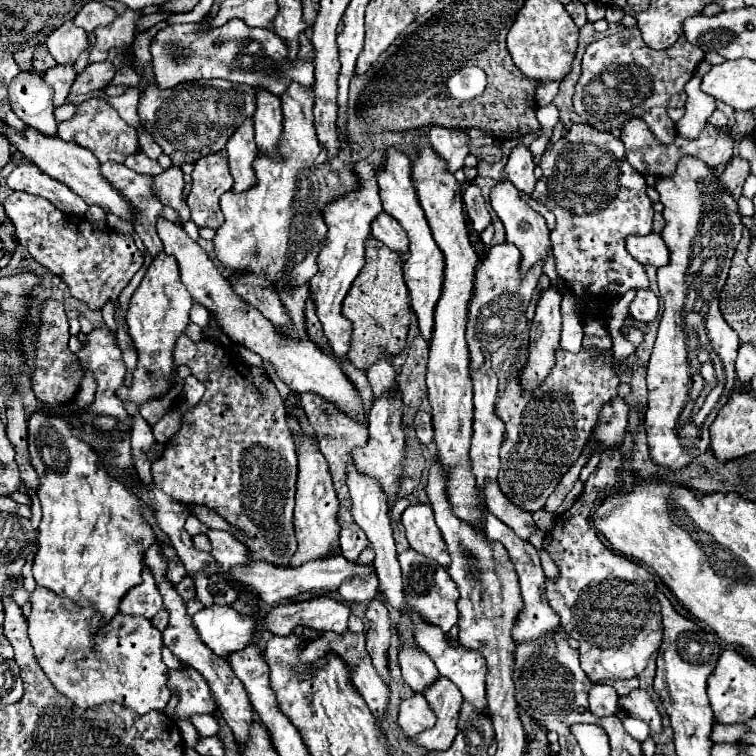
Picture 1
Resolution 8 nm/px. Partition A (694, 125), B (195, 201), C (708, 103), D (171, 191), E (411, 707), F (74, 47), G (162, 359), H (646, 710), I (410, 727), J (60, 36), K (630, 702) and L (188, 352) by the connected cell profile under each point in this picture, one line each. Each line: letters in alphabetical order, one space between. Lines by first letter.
A C
B
D
E I
F J
G
H K
L

